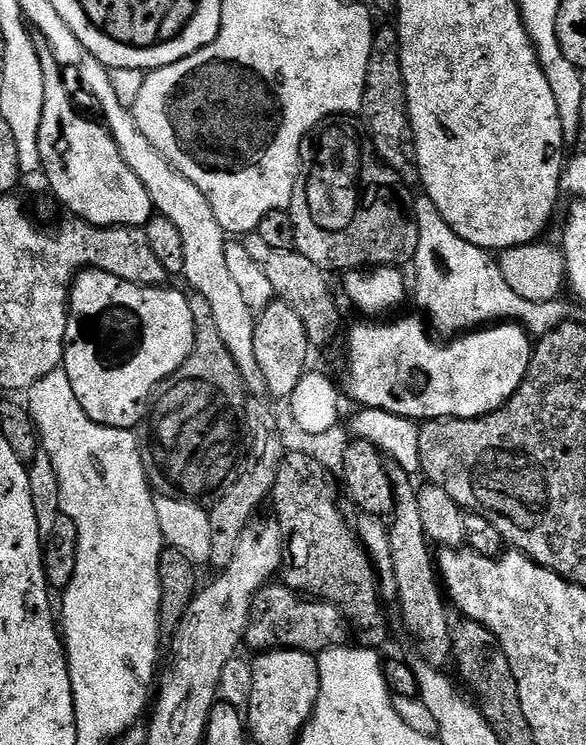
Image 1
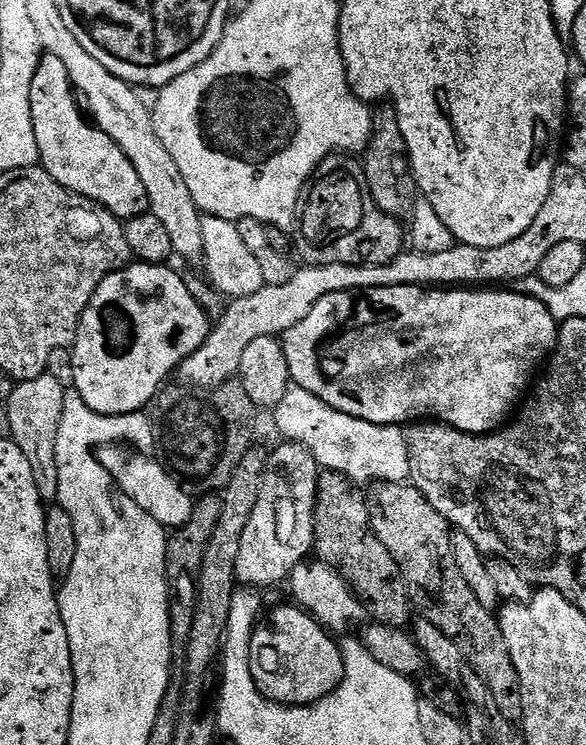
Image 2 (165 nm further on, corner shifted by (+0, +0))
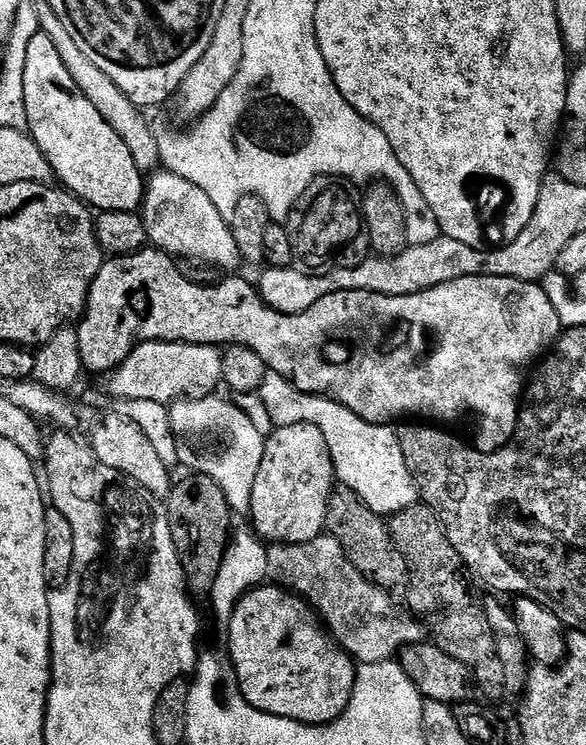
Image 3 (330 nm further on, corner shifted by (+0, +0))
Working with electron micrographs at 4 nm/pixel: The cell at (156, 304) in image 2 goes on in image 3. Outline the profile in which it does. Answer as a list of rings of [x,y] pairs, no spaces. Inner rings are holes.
[[[145,246],[141,252],[134,254],[105,259],[102,270],[98,270],[98,278],[94,278],[92,289],[88,295],[88,307],[84,309],[83,317],[78,324],[81,362],[88,372],[101,372],[101,374],[112,372],[137,346],[145,344],[147,340],[169,340],[179,344],[210,344],[213,346],[237,344],[254,350],[254,354],[258,354],[258,358],[262,358],[268,371],[282,374],[282,378],[286,378],[294,386],[298,386],[298,390],[308,392],[312,396],[324,396],[327,400],[338,402],[342,406],[346,406],[346,410],[354,410],[354,414],[358,414],[358,418],[362,418],[366,422],[391,425],[395,416],[423,418],[428,422],[457,420],[460,424],[468,424],[469,430],[472,431],[472,437],[470,437],[472,447],[477,448],[480,452],[497,452],[498,449],[507,446],[510,438],[516,433],[522,393],[525,391],[530,369],[555,345],[562,335],[562,325],[557,311],[551,305],[550,298],[544,293],[543,287],[539,283],[531,280],[502,278],[501,276],[467,276],[466,278],[454,278],[454,282],[442,282],[442,286],[434,286],[430,290],[422,290],[418,294],[406,294],[405,296],[387,296],[377,292],[339,292],[338,294],[326,294],[326,298],[322,298],[322,302],[314,302],[314,306],[310,306],[310,310],[298,314],[286,314],[271,308],[259,287],[253,281],[251,284],[250,281],[236,276],[240,274],[229,275],[232,277],[222,281],[221,284],[195,284],[194,281],[187,280],[180,273],[180,268],[176,264],[179,263],[167,252],[161,252],[160,249],[151,246]]]

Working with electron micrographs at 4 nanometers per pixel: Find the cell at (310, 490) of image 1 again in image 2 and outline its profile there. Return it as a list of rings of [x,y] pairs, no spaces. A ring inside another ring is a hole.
[[[321,471],[316,491],[314,538],[318,560],[340,573],[375,623],[395,628],[404,628],[409,623],[410,589],[401,578],[394,558],[390,558],[390,550],[386,550],[372,533],[365,493],[348,477],[337,472]]]

